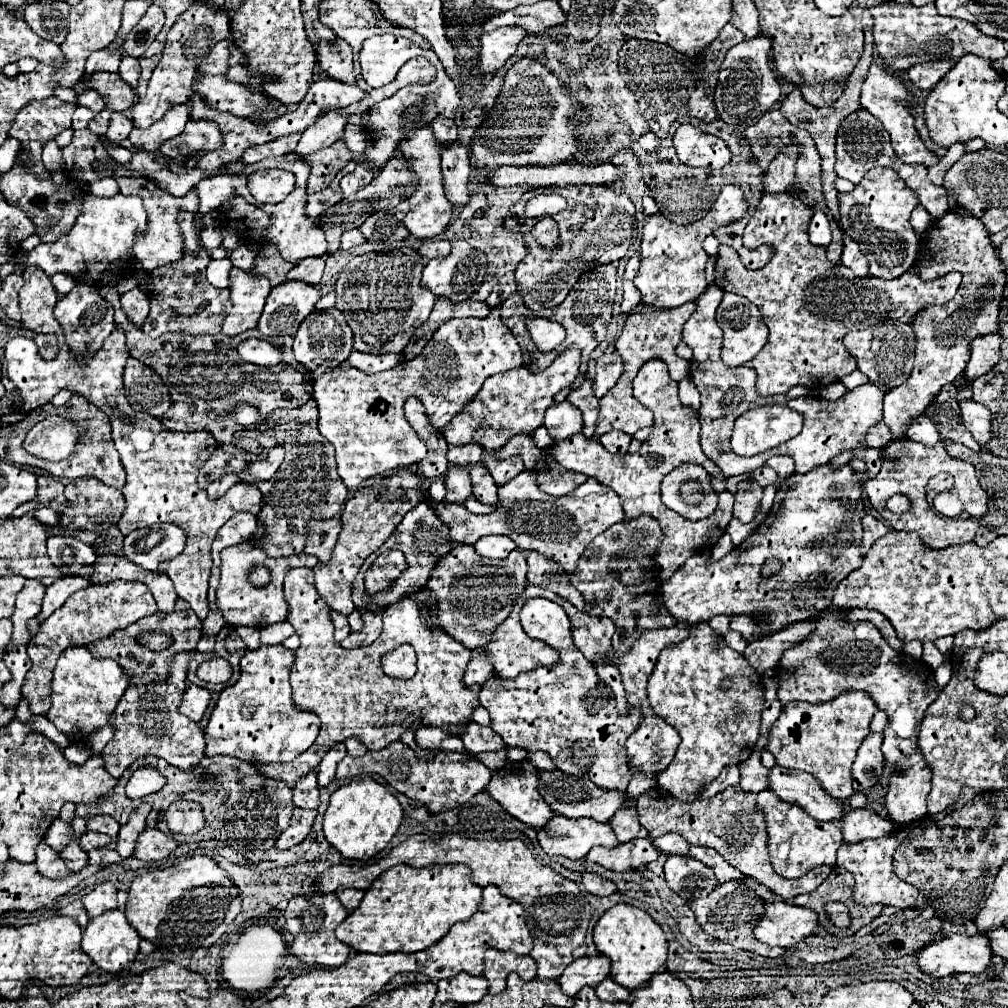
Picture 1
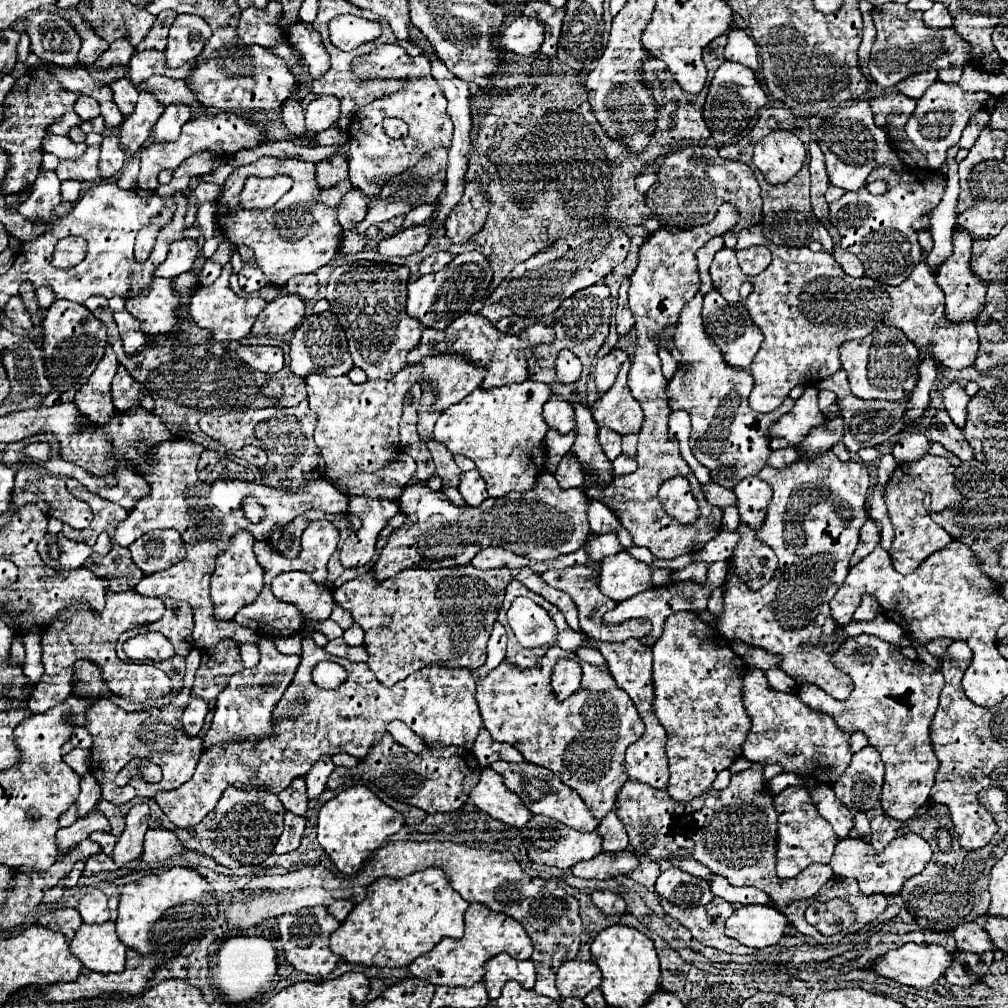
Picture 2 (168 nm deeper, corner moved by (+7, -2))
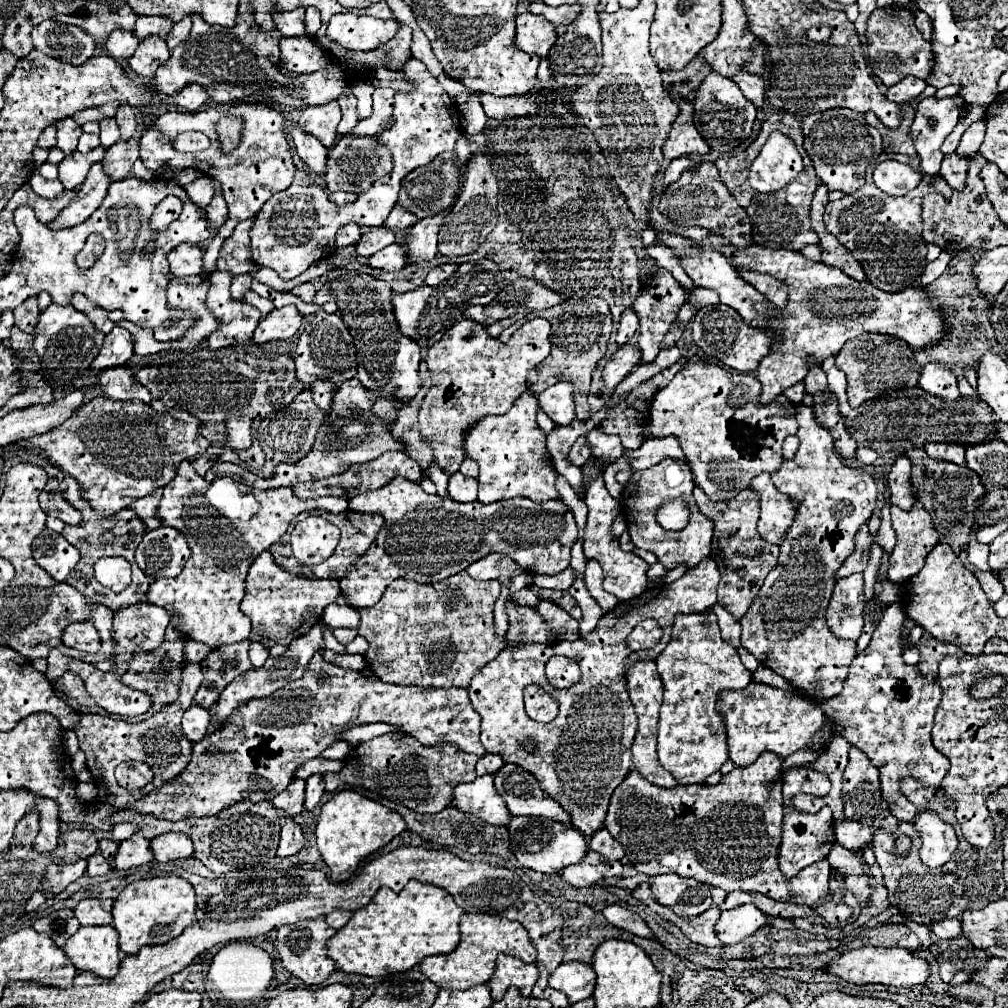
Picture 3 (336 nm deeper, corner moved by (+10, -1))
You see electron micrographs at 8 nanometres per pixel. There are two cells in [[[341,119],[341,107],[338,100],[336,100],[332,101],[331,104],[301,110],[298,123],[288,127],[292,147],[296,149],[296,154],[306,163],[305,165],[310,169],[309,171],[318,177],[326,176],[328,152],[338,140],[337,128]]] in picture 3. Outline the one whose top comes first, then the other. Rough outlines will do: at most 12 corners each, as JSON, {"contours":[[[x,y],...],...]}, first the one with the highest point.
{"contours":[[[338,100],[300,111],[298,126],[324,148],[336,144]],[[298,124],[292,147],[314,175],[325,177],[329,150]]]}

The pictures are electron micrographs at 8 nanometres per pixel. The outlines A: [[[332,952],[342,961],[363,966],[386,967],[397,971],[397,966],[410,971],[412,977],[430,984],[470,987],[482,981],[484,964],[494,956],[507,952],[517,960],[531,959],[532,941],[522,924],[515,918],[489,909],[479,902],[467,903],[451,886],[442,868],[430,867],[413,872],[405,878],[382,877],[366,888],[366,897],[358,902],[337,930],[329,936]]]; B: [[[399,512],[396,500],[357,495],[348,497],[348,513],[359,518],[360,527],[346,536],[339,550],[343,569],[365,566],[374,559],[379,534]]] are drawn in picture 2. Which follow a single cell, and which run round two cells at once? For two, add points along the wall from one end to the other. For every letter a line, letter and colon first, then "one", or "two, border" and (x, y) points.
A: two, border (470, 903), (463, 914), (463, 934), (460, 937), (443, 937), (406, 969)
B: one

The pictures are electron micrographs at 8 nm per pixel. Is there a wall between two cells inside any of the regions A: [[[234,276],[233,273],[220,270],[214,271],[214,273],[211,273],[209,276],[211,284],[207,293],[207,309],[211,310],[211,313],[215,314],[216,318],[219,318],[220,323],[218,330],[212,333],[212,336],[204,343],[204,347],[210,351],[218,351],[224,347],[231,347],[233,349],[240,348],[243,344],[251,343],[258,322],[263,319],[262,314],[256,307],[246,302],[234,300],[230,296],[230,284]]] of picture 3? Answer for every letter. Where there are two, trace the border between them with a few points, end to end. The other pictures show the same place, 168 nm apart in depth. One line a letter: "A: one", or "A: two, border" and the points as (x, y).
A: one

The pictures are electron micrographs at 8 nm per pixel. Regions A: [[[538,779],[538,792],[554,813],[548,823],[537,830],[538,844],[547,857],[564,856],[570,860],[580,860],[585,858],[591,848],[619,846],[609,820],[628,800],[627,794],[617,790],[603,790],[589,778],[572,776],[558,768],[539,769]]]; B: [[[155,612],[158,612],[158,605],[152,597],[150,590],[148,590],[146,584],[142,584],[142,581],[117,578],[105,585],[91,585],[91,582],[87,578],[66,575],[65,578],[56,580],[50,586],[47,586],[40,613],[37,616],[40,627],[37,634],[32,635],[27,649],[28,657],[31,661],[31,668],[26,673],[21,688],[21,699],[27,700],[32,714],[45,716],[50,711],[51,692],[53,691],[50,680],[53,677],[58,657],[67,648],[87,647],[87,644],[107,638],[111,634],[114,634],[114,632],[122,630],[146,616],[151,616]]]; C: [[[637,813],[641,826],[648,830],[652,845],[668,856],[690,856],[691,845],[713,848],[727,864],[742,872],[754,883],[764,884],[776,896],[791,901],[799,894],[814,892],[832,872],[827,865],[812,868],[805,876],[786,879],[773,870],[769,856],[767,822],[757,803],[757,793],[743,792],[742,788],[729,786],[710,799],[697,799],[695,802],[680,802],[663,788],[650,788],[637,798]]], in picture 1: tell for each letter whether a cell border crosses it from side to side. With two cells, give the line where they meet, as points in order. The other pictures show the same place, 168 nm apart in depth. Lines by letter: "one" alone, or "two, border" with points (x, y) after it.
A: two, border (554, 815), (566, 815), (572, 819), (589, 817), (608, 823)
B: two, border (90, 585), (77, 589), (40, 623)
C: two, border (652, 840), (667, 831), (671, 831), (680, 835), (690, 845)

